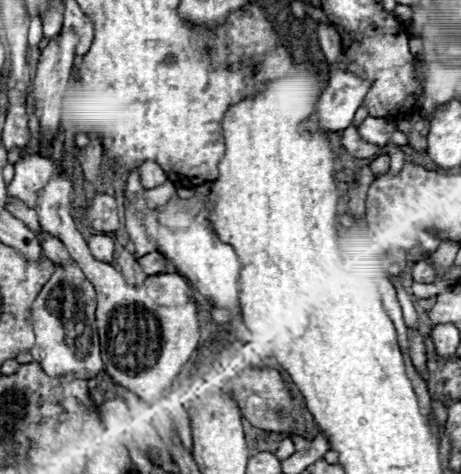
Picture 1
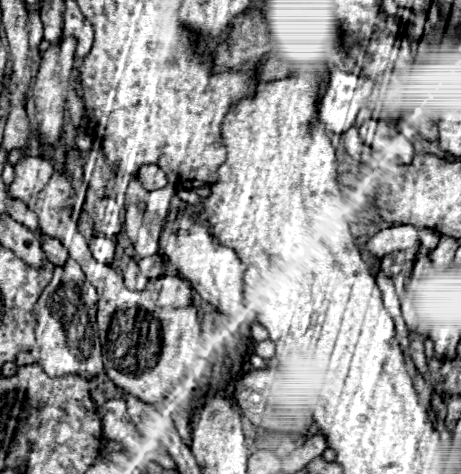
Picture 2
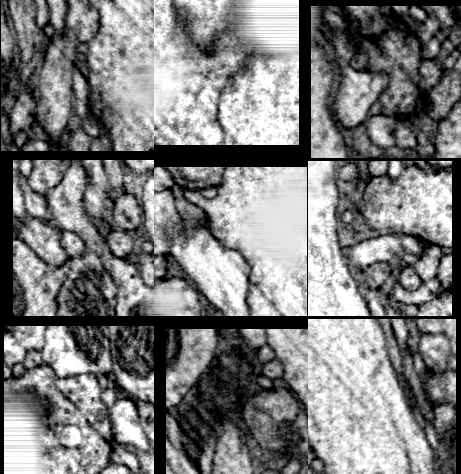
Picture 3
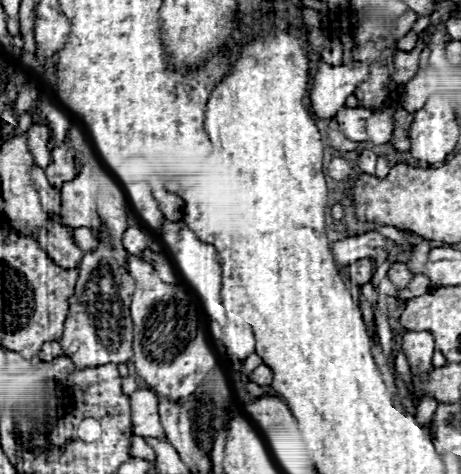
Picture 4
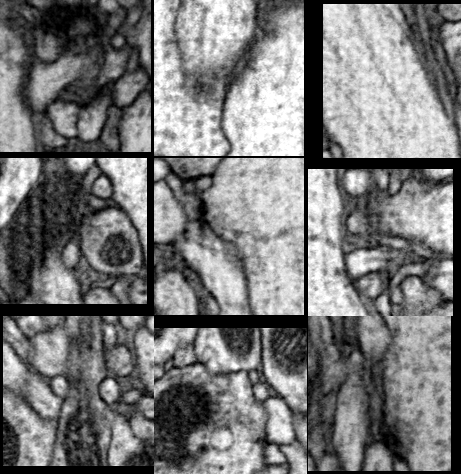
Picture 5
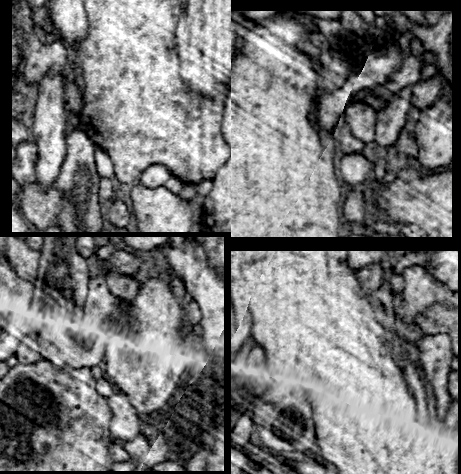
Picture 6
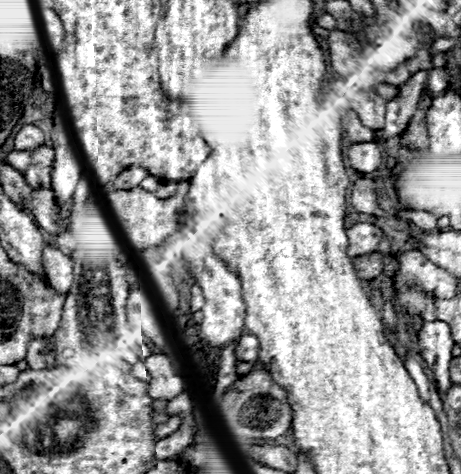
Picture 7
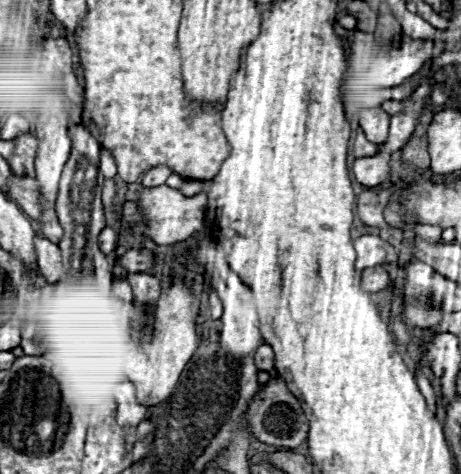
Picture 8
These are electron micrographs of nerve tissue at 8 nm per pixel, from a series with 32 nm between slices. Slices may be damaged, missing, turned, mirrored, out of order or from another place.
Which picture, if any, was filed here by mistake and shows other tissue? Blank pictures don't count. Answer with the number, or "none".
none

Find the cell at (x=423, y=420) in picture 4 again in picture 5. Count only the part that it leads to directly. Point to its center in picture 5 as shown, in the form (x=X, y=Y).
(x=457, y=38)

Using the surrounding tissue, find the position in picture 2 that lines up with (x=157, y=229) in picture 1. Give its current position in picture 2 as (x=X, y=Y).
(x=158, y=231)

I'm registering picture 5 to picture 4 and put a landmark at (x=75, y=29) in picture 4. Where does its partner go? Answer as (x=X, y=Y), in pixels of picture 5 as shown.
(x=398, y=340)

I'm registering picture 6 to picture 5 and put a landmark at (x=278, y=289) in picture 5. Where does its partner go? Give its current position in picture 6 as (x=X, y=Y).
(x=275, y=291)

